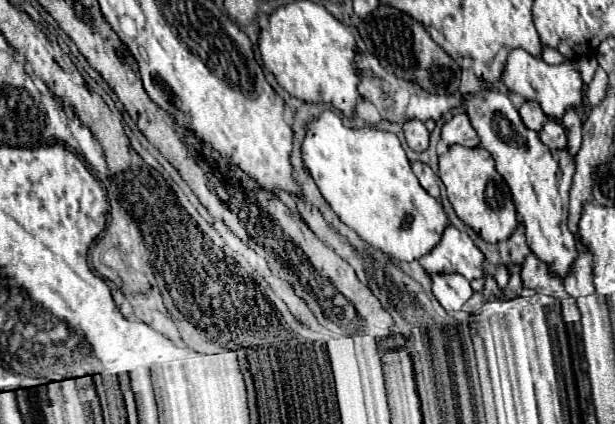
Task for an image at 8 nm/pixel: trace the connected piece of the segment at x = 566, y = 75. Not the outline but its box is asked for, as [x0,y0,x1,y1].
[503,48,583,120]

